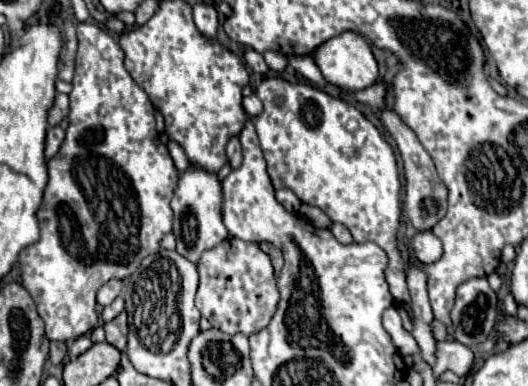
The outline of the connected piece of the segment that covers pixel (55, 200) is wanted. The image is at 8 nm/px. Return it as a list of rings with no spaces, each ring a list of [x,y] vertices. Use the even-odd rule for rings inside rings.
[[[82,22],[76,26],[76,36],[78,36],[78,50],[76,50],[76,58],[74,58],[74,80],[72,80],[72,92],[70,92],[70,126],[66,130],[66,138],[58,150],[58,154],[54,158],[48,160],[48,184],[44,190],[44,198],[38,210],[38,222],[40,222],[40,240],[28,248],[24,248],[20,252],[20,270],[22,270],[22,286],[30,292],[32,300],[38,306],[38,314],[42,316],[44,324],[46,324],[46,336],[48,340],[76,340],[78,336],[84,336],[86,332],[94,330],[98,324],[98,312],[96,312],[96,292],[100,290],[100,286],[104,286],[108,280],[112,278],[128,278],[130,274],[134,274],[142,262],[142,258],[154,254],[160,250],[160,240],[164,234],[172,232],[172,208],[170,208],[170,198],[174,194],[174,188],[178,186],[178,170],[174,168],[174,162],[170,158],[168,148],[158,140],[158,132],[154,126],[154,108],[146,96],[146,92],[142,92],[142,88],[138,88],[138,84],[134,84],[132,76],[126,72],[124,68],[124,56],[122,56],[122,48],[118,48],[114,36],[110,36],[106,30],[102,30],[96,24],[88,24]],[[74,168],[80,168],[80,174],[90,174],[90,182],[84,184],[82,176],[80,180],[74,174]],[[86,188],[102,188],[102,200],[100,206],[96,206],[96,196],[88,196]]]

